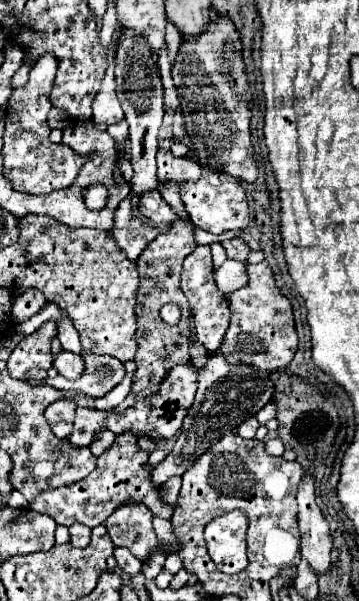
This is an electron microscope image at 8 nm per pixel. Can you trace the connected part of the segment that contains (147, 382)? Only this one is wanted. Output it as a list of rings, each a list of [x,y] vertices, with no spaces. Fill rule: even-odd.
[[[176,220],[174,228],[168,230],[166,234],[160,234],[156,240],[152,240],[140,258],[136,260],[138,274],[140,274],[140,286],[138,286],[138,302],[136,302],[136,318],[138,318],[138,328],[136,328],[136,372],[132,376],[132,390],[126,396],[126,400],[112,409],[112,412],[124,412],[130,408],[134,402],[140,398],[150,396],[152,392],[158,390],[162,378],[166,376],[168,368],[172,364],[184,364],[190,360],[188,352],[188,316],[190,316],[190,306],[186,306],[186,296],[180,288],[180,272],[182,272],[182,262],[184,258],[196,248],[194,236],[192,236],[192,226],[184,220]],[[164,304],[176,304],[182,310],[180,322],[178,324],[168,324],[160,318],[160,308]]]

